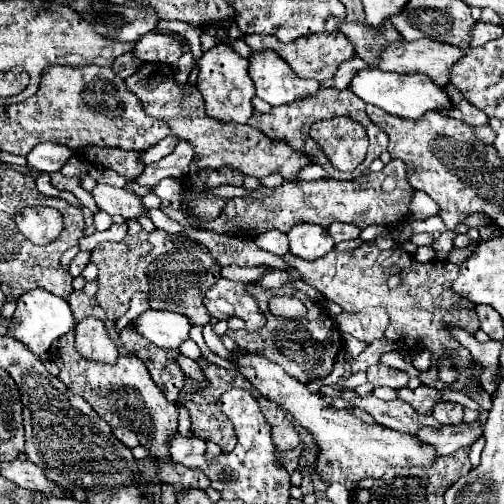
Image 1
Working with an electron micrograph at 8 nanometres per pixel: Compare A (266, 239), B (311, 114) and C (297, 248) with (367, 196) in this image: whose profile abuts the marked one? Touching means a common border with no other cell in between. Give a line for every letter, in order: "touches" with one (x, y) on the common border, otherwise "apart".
A: touches (270, 229)
B: touches (342, 179)
C: touches (308, 223)

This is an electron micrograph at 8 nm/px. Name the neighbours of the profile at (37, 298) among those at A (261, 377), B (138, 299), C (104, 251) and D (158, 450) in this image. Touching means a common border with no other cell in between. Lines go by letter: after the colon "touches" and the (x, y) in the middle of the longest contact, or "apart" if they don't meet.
A: apart
B: apart
C: apart
D: touches (56, 339)

